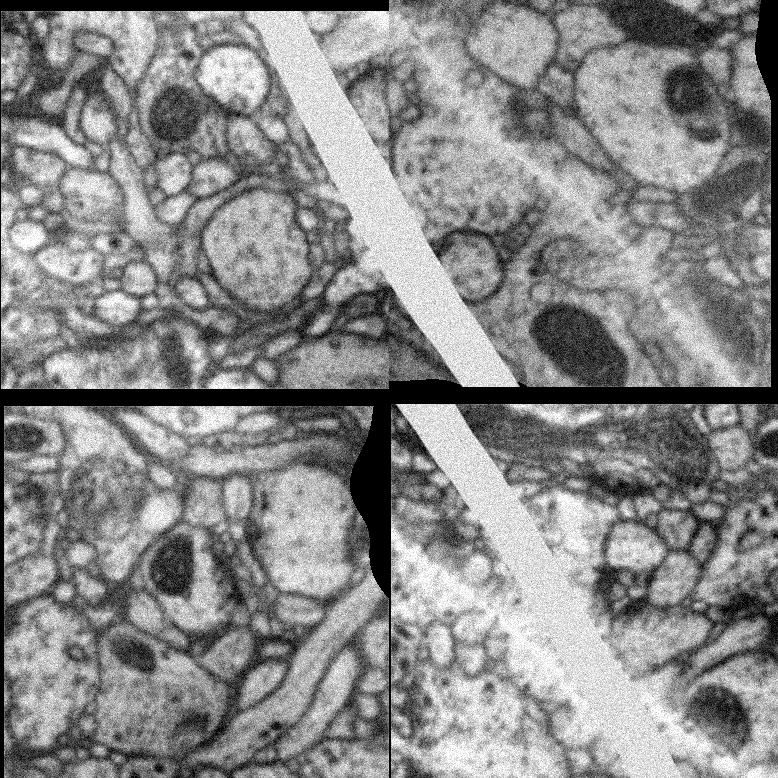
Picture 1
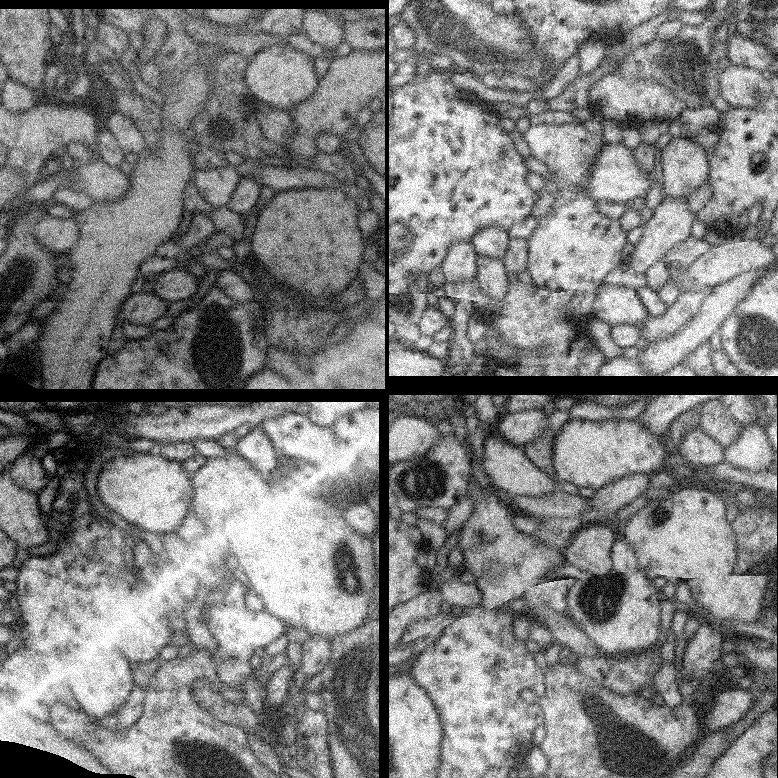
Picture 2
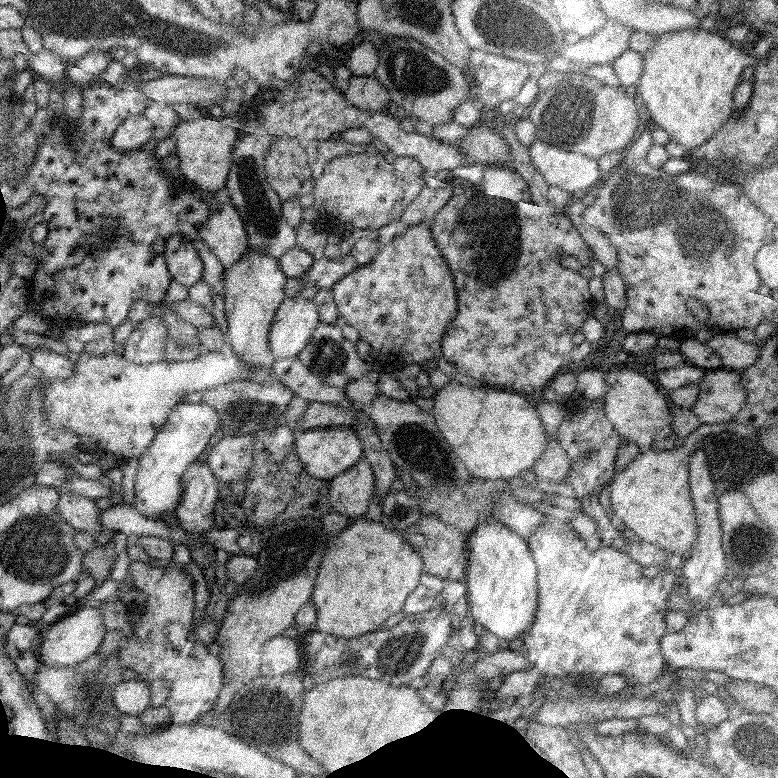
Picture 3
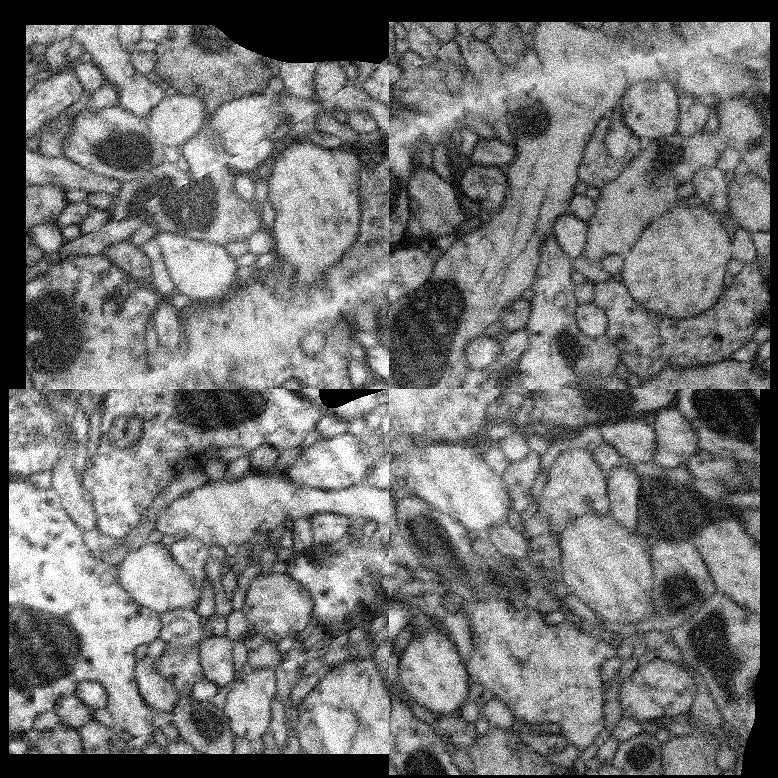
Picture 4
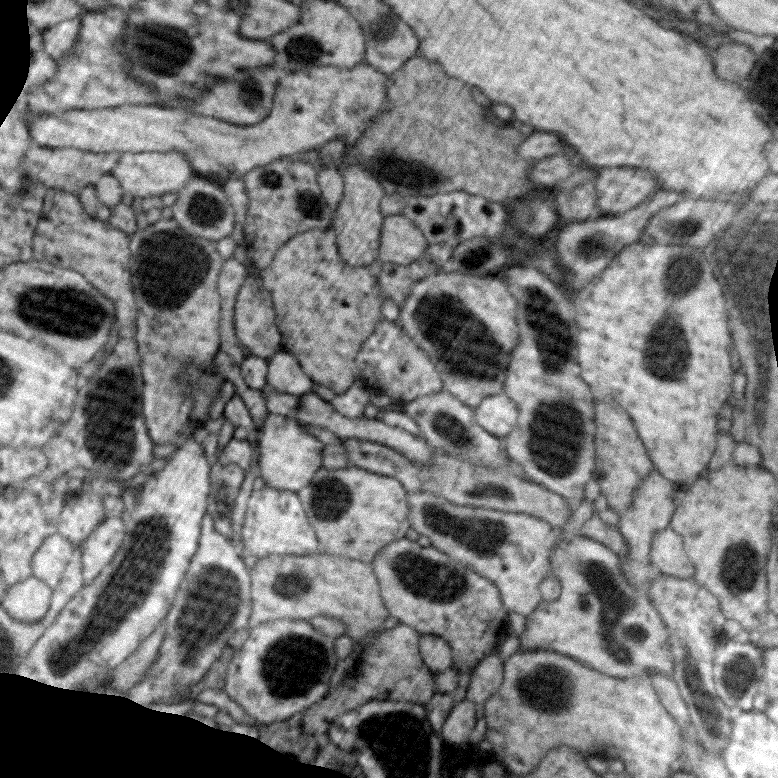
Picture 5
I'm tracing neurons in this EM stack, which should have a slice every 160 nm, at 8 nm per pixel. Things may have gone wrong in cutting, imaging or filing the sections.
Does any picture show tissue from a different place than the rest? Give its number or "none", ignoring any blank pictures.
5

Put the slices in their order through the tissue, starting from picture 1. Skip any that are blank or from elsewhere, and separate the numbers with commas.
1, 2, 4, 3

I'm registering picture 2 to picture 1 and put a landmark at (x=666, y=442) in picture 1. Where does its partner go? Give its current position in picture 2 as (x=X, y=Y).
(x=678, y=74)

